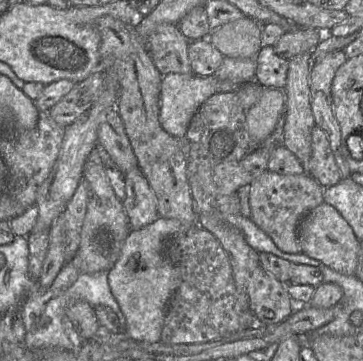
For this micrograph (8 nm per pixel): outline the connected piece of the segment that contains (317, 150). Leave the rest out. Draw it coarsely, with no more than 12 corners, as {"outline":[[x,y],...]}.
{"outline":[[312,129],[307,172],[322,187],[341,178],[325,131]]}

